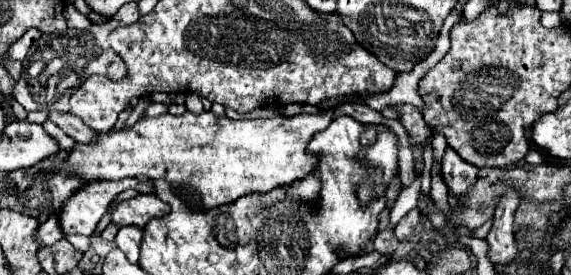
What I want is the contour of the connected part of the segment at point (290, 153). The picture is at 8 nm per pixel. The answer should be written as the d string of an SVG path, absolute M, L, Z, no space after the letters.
M334 107L310 115L274 115L268 119L228 119L226 115L218 117L212 111L202 111L200 115L184 111L180 117L164 113L154 119L142 119L132 129L98 133L98 147L82 147L82 143L78 143L70 151L66 165L74 171L74 175L84 179L122 179L138 175L144 175L150 181L166 179L174 191L178 191L178 187L186 187L188 191L196 193L200 191L200 203L204 203L206 209L212 209L218 205L234 203L236 199L250 193L270 193L276 187L290 185L310 175L318 167L318 155L310 155L310 151L306 151L306 145L318 131L324 131L330 125L332 113Z

